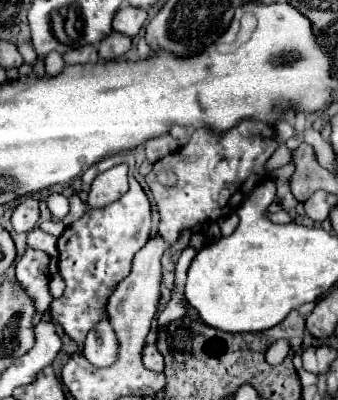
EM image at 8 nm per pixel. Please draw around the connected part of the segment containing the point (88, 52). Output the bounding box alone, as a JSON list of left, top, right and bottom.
[64,44,98,64]

